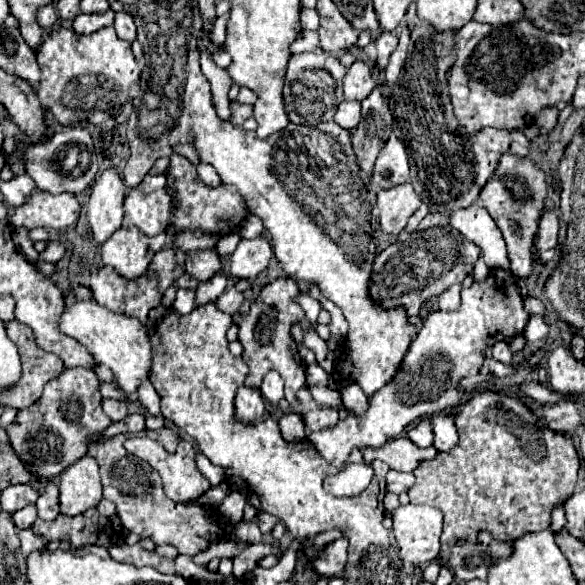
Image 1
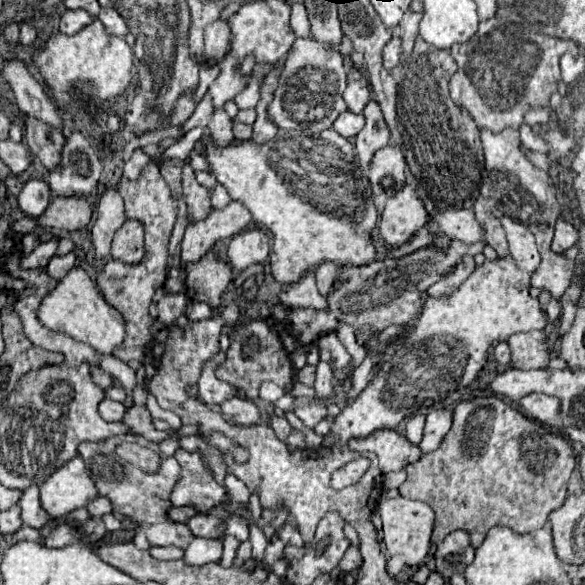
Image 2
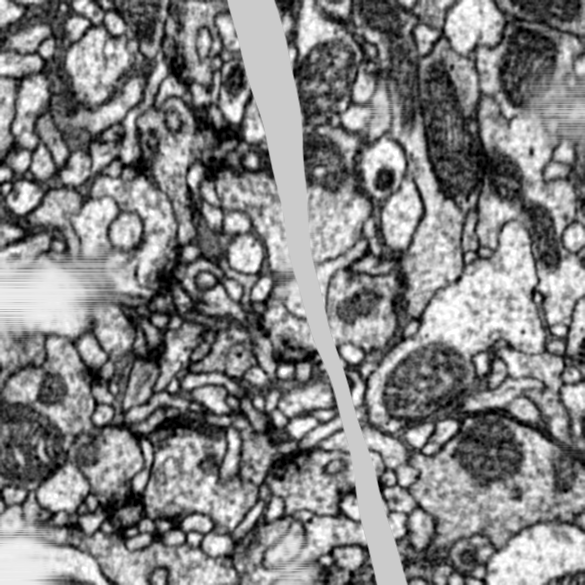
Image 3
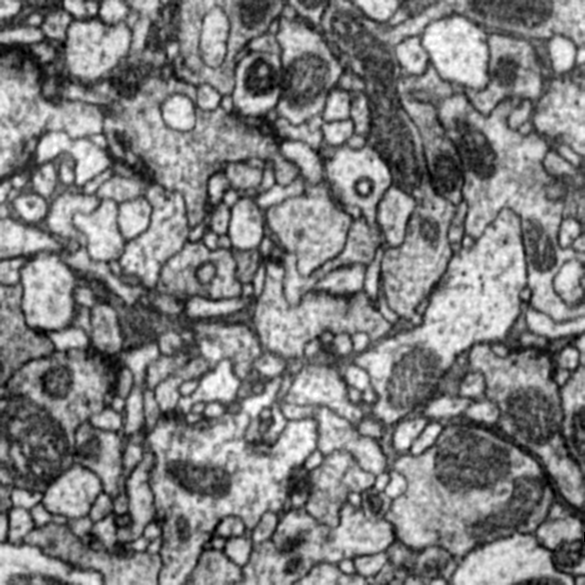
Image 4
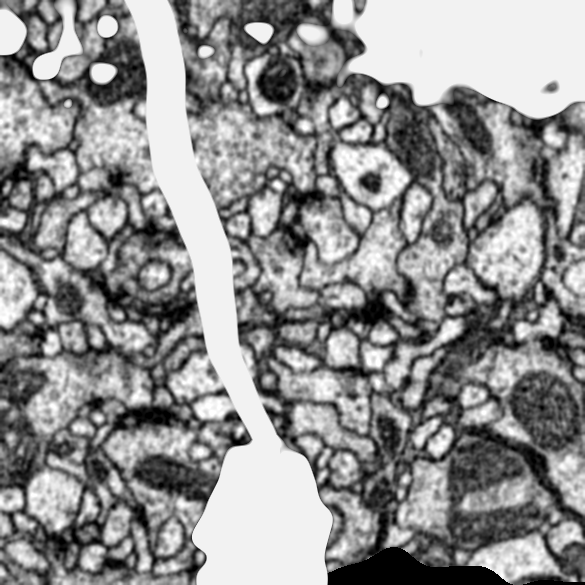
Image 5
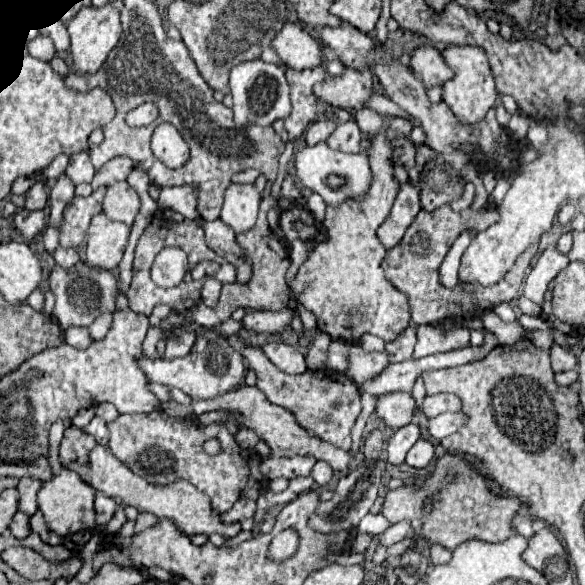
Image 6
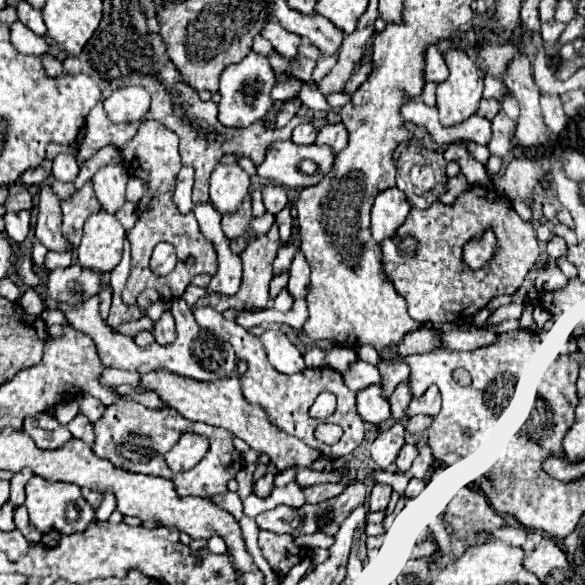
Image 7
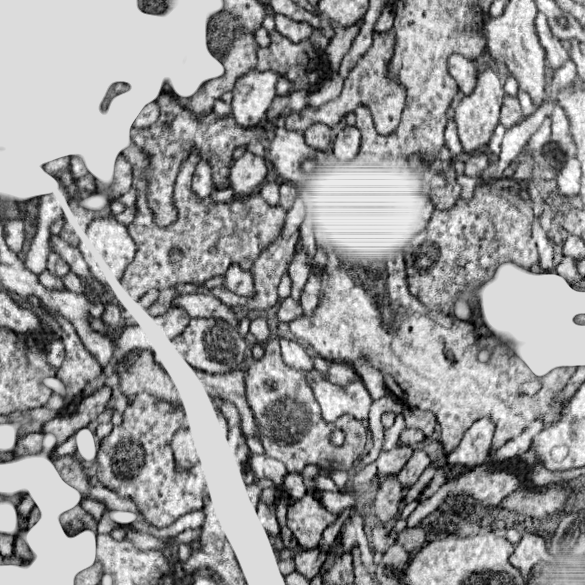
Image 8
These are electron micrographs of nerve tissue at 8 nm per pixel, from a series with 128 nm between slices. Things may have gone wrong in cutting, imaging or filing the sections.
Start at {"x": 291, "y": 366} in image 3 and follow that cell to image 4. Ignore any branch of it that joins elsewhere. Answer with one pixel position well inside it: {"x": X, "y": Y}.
{"x": 205, "y": 471}

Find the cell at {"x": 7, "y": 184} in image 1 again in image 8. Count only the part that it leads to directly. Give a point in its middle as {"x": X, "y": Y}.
{"x": 15, "y": 231}

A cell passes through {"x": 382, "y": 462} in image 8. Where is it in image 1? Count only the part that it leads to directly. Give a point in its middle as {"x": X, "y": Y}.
{"x": 422, "y": 434}

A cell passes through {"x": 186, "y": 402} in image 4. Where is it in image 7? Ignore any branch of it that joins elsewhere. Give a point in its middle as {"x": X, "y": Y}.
{"x": 201, "y": 354}

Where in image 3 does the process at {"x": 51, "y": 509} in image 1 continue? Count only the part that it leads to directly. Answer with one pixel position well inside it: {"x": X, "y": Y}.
{"x": 33, "y": 514}

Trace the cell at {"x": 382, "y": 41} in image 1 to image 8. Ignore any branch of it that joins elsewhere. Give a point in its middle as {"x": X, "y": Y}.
{"x": 464, "y": 71}

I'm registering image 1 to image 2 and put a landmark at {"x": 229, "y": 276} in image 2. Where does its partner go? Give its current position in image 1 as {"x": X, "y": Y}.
{"x": 236, "y": 273}

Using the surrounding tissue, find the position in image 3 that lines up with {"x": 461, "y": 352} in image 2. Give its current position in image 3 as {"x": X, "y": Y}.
{"x": 461, "y": 363}

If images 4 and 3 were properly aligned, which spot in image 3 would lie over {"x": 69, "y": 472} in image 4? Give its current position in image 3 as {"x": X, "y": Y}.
{"x": 58, "y": 469}

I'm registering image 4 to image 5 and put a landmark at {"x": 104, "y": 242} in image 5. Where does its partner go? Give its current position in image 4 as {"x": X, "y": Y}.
{"x": 125, "y": 237}

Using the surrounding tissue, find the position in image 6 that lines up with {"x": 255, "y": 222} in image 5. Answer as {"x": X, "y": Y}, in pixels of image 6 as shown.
{"x": 235, "y": 227}

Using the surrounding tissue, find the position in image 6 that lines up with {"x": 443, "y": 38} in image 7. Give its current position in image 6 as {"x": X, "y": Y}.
{"x": 455, "y": 47}

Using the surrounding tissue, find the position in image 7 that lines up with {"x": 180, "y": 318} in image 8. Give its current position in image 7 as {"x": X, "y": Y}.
{"x": 165, "y": 322}

